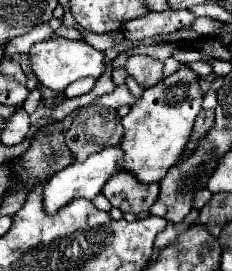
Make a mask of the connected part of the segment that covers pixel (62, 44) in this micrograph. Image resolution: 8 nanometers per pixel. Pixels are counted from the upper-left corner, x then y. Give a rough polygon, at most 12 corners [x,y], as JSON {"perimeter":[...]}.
{"perimeter":[[61,36],[29,50],[31,70],[53,92],[99,78],[105,54]]}

